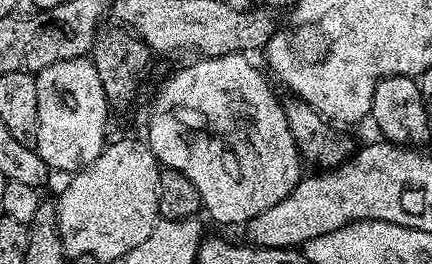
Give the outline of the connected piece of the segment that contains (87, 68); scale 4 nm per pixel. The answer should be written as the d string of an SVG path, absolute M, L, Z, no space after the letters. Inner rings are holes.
M88 57L59 60L36 74L39 92L39 136L37 155L49 165L50 171L76 172L90 166L107 145L105 125L111 107L104 94L99 72Z

